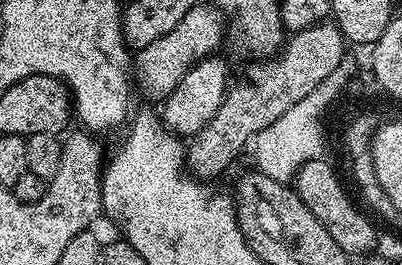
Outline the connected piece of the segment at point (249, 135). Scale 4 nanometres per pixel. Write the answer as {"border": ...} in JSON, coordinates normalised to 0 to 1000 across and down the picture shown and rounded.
{"border":[[[828,87],[779,94],[729,128],[699,174],[697,192],[664,211],[612,260],[612,306],[575,317],[562,340],[562,374],[547,419],[517,449],[495,502],[470,521],[460,551],[470,649],[495,675],[542,675],[552,649],[602,577],[602,558],[629,536],[632,513],[667,464],[687,464],[716,404],[746,389],[766,343],[796,328],[851,230],[866,158]]]}

